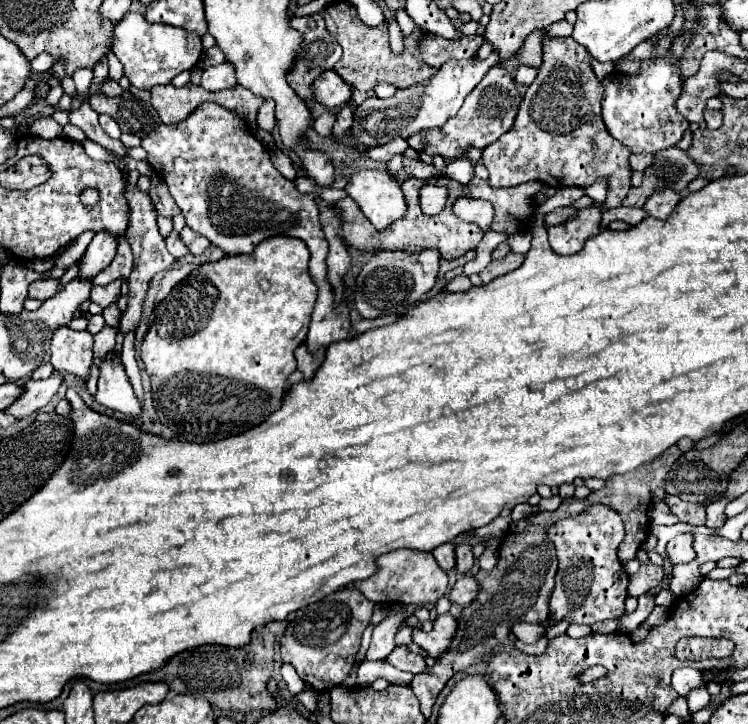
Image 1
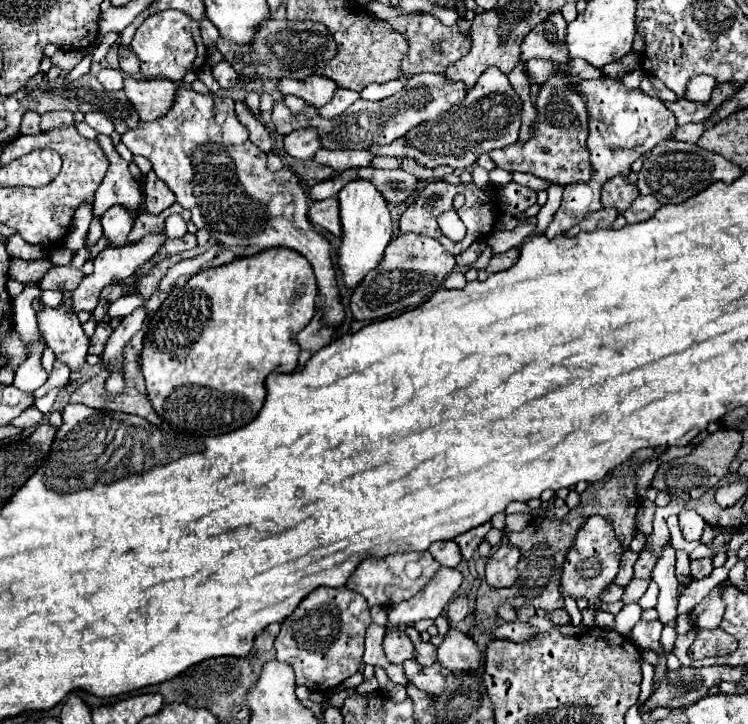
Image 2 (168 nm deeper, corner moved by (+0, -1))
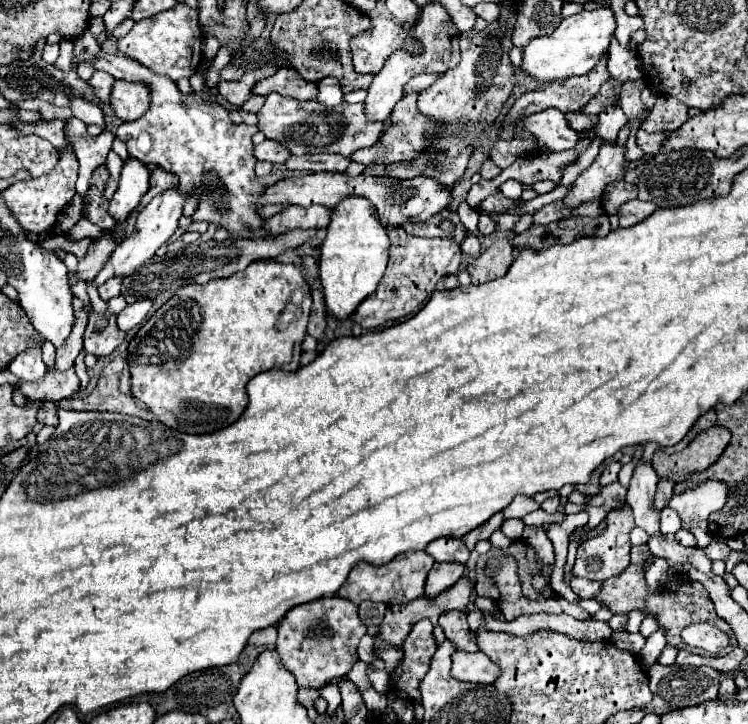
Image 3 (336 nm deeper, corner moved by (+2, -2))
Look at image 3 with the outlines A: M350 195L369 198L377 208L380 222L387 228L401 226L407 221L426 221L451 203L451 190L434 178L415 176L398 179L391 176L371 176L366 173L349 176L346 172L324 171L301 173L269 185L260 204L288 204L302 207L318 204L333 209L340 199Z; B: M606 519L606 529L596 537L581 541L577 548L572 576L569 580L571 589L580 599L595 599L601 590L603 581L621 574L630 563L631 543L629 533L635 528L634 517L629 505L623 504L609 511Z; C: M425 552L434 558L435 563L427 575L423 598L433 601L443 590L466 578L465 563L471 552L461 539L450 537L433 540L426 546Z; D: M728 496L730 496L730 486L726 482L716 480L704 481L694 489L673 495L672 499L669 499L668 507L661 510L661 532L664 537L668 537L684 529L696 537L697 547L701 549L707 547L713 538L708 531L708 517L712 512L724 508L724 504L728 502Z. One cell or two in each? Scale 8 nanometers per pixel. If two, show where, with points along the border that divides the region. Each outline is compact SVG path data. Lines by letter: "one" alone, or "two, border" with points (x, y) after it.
A: one
B: two, border (572, 575), (587, 579), (601, 582)
C: two, border (435, 562), (453, 561), (464, 564)
D: two, border (668, 507), (671, 507), (677, 513), (681, 528)

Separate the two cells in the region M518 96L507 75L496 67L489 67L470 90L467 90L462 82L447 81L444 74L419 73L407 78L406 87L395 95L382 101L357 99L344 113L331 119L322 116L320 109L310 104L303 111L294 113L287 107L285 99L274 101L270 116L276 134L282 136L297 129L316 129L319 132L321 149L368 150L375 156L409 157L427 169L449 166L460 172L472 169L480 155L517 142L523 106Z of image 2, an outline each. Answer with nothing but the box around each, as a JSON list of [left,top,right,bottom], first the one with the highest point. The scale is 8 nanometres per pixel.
[[368,67,523,172],[270,73,467,150]]

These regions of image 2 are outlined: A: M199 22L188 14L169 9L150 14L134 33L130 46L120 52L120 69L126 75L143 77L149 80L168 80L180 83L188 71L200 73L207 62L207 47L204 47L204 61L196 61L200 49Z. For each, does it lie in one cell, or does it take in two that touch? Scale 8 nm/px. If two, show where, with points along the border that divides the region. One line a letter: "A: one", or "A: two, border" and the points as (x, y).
A: two, border (129, 48), (137, 56), (139, 62), (138, 73), (140, 75)

